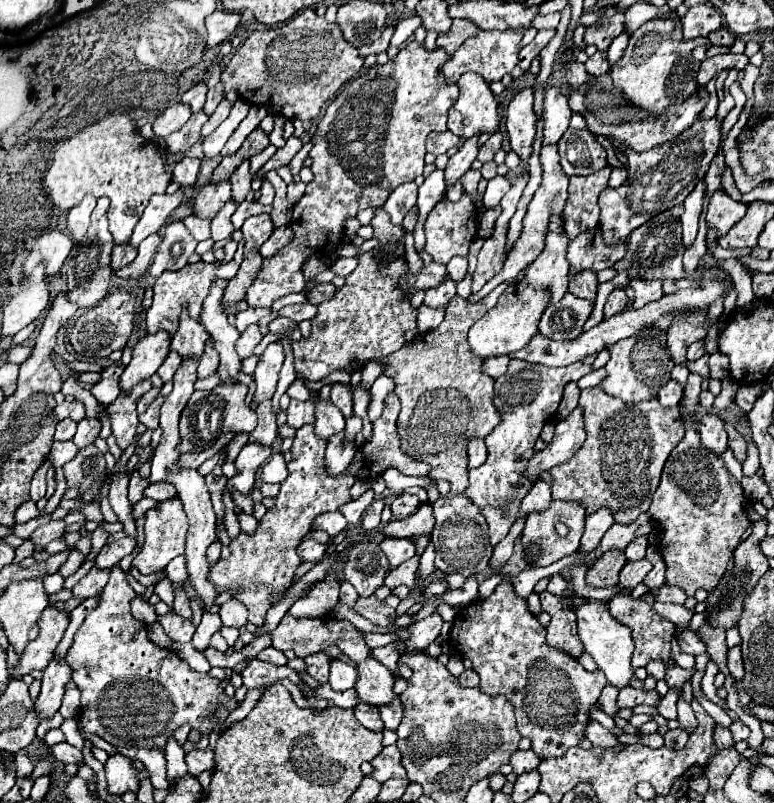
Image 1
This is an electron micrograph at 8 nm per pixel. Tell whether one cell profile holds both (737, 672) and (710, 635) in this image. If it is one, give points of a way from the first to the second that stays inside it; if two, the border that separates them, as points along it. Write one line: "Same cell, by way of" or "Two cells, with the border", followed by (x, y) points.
Two cells, with the border (729, 649), (727, 657), (727, 667), (729, 667), (729, 673), (731, 674)

